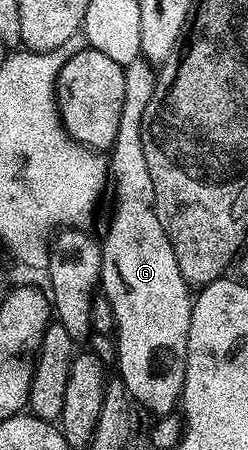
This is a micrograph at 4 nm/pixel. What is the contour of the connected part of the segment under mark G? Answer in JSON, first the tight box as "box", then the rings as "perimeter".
{"box":[100,57,192,416],"perimeter":[[[139,57],[135,62],[129,62],[124,68],[124,108],[120,108],[120,128],[116,128],[116,140],[108,151],[108,161],[106,164],[106,185],[108,187],[108,198],[110,194],[110,223],[106,226],[106,231],[100,237],[102,247],[102,277],[100,279],[100,290],[108,300],[108,304],[114,313],[114,334],[118,338],[118,370],[117,377],[121,378],[126,386],[126,391],[131,399],[139,407],[151,410],[154,416],[165,416],[175,413],[182,397],[182,385],[186,375],[186,345],[188,344],[188,328],[190,327],[190,307],[192,305],[192,290],[186,285],[184,276],[180,276],[180,268],[172,248],[168,244],[168,236],[160,224],[160,220],[154,211],[154,193],[152,192],[152,176],[148,176],[148,164],[144,160],[144,144],[140,144],[140,124],[144,120],[144,108],[148,108],[148,100],[152,100],[152,92],[156,81],[156,70],[145,58]]]}

